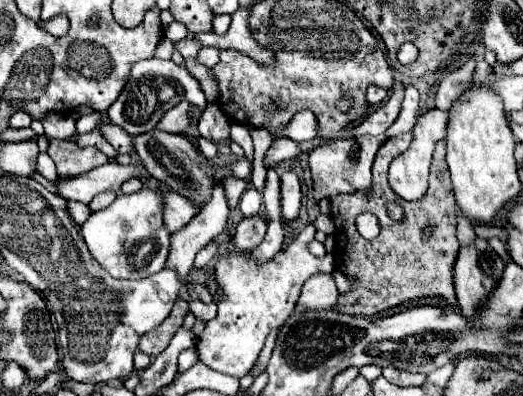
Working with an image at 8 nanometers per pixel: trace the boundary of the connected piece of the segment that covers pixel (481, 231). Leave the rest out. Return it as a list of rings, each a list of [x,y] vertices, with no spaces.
[[[473,223],[473,228],[477,236],[486,239],[487,241],[491,237],[498,237],[502,241],[506,241],[507,233],[505,229],[495,227],[495,226],[477,226],[477,224]]]

